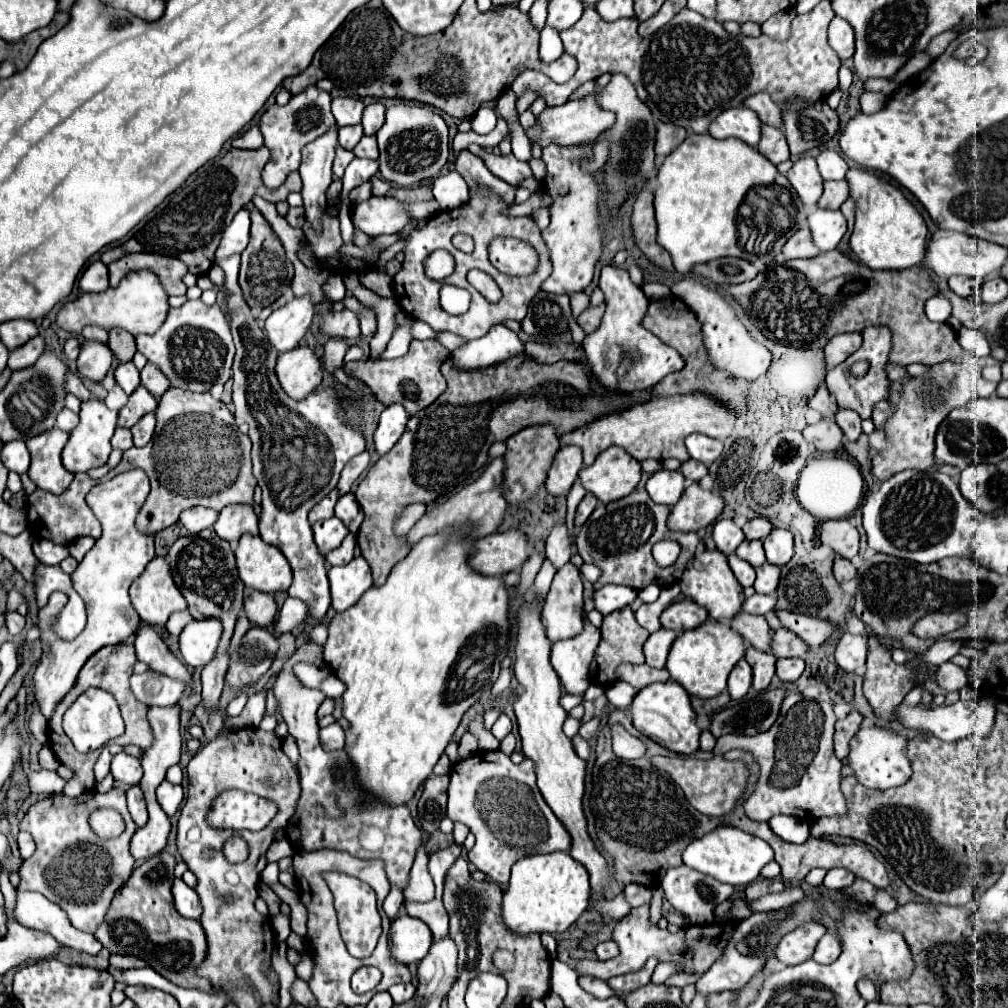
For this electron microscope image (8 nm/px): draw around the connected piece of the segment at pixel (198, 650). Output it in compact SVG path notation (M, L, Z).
M193 620L179 634L179 650L185 664L203 668L215 654L223 626L219 620Z

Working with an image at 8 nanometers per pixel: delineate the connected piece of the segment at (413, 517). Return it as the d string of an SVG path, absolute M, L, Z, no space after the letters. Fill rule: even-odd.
M409 504L395 518L395 536L405 536L407 530L425 514L425 504Z

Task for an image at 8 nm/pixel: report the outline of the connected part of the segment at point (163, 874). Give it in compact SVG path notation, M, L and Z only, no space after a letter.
M161 852L159 858L149 858L143 866L135 868L127 884L119 888L111 900L111 908L107 910L103 926L97 928L95 938L111 954L133 954L147 960L153 970L175 986L209 992L211 984L195 974L195 968L203 962L207 950L205 932L197 920L187 920L175 912L171 896L171 884L175 880L173 868L175 858L169 852Z

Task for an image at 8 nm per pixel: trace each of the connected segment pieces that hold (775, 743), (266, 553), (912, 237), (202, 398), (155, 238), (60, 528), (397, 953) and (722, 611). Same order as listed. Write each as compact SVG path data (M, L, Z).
M787 692L779 718L767 732L759 736L729 734L717 738L713 754L725 754L727 750L739 748L751 752L759 764L759 780L755 790L743 802L745 814L751 820L767 822L777 814L787 814L815 822L823 816L847 814L847 800L839 788L843 764L833 754L833 724L837 720L833 706L829 700L807 700L803 696L789 704L789 694L799 692Z
M241 536L235 550L239 578L259 592L285 592L291 586L291 566L279 548L269 546L259 536Z
M849 168L847 184L855 200L855 230L849 246L853 254L873 270L905 270L921 264L925 256L927 226L919 210L889 180L863 168Z
M169 388L155 410L157 414L157 428L155 436L145 448L129 448L123 452L123 460L119 466L111 469L103 479L109 480L119 473L141 468L149 476L151 492L139 512L139 532L143 534L157 534L173 524L179 522L179 514L193 506L207 506L213 510L221 510L229 504L253 504L253 490L255 490L255 476L251 474L251 442L239 440L239 430L233 420L233 414L225 408L223 402L215 400L209 392L193 394L181 388Z
M261 146L259 150L237 150L231 148L223 158L215 158L207 162L203 168L199 168L173 196L169 196L167 206L155 214L139 232L135 232L133 238L129 238L125 244L119 244L115 248L109 248L101 254L103 264L111 264L119 260L123 254L129 252L155 252L155 254L167 254L183 260L189 266L189 272L193 274L207 274L209 264L213 264L213 254L219 246L223 230L231 224L237 210L247 206L253 198L253 194L259 194L261 198L277 204L281 200L287 200L291 192L301 192L301 176L297 172L291 172L285 180L285 186L277 190L269 190L261 180L261 170L269 160L269 150Z
M77 473L74 475L71 486L59 496L37 488L31 496L28 496L28 521L33 530L36 529L41 538L51 540L55 544L63 544L63 546L71 544L73 540L81 536L99 538L102 534L101 524L91 512L91 508L85 504L85 494L97 483L98 480L90 478L87 473Z
M399 916L391 922L391 956L397 962L407 966L423 960L431 944L433 936L425 922L411 916Z
M703 550L703 552L697 552L689 562L687 562L687 568L679 580L679 586L681 586L681 592L695 600L699 606L707 608L709 616L715 618L715 620L731 620L737 612L741 612L741 606L743 606L743 588L739 588L729 564L727 564L727 556L723 552L717 552L715 550Z

